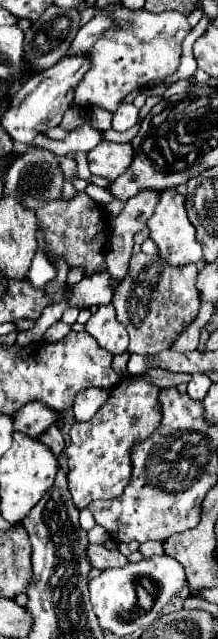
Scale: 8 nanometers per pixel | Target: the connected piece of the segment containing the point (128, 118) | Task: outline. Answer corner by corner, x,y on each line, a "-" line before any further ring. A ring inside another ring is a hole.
122,103
112,117
112,129
126,131
132,125
136,125
136,119
138,119
138,109
132,103

